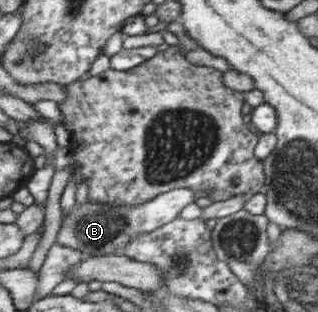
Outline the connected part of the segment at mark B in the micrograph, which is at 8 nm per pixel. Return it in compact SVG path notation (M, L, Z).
M172 189L163 192L144 204L122 205L104 204L89 200L73 204L70 213L62 215L61 225L55 242L82 252L84 257L90 255L109 255L114 248L124 248L133 236L156 230L167 222L175 220L184 206L195 200L192 189Z

